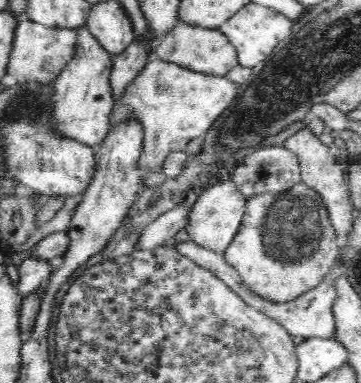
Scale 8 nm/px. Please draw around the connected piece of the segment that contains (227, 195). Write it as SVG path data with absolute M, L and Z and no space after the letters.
M226 181L205 189L193 205L185 229L189 239L215 252L224 252L236 237L242 225L247 197L241 194L233 181Z

